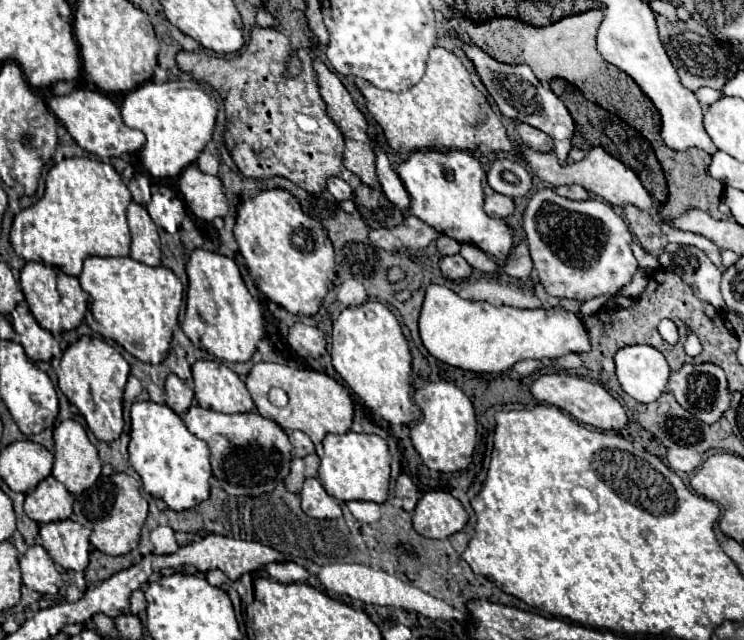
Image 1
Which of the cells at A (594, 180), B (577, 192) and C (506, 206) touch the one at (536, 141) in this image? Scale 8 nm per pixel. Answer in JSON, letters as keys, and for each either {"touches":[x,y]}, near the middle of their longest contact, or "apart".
{"A":{"touches":[538,151]},"B":"apart","C":"apart"}

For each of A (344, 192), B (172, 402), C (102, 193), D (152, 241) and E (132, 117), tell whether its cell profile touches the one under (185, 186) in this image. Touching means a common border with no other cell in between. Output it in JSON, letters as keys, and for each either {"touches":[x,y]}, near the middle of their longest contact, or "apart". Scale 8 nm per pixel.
{"A":"apart","B":"apart","C":"apart","D":"apart","E":{"touches":[185,167]}}

